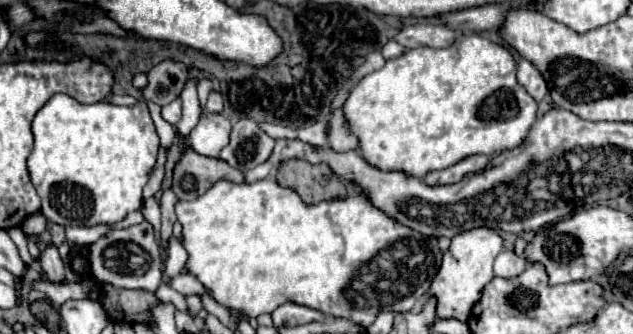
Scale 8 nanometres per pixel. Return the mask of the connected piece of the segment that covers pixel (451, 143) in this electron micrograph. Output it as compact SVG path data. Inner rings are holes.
M460 35L456 39L454 45L446 47L446 49L432 49L432 47L418 47L418 49L410 49L408 53L404 53L398 59L388 59L386 65L374 73L368 73L348 95L346 103L344 103L344 117L348 123L350 133L354 133L358 137L358 149L364 157L364 161L368 165L374 165L376 169L382 171L402 171L402 173L410 173L412 177L422 179L428 171L440 171L446 169L458 161L462 161L468 155L476 155L476 153L484 153L484 155L494 155L494 153L502 153L506 149L514 149L520 145L520 141L528 135L532 123L536 121L536 109L538 105L534 103L534 99L524 91L524 87L518 85L516 81L516 61L510 53L508 47L504 45L494 45L492 41L484 39L484 37L476 37L476 35Z

